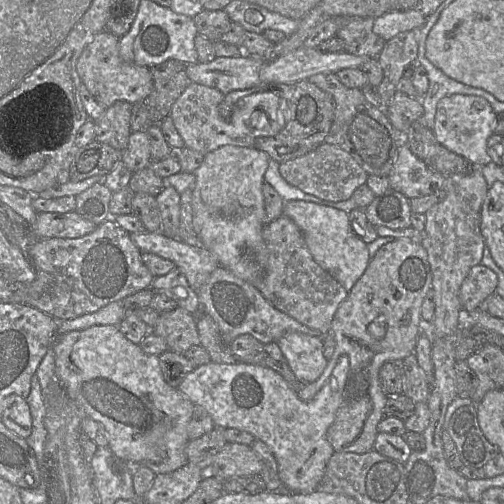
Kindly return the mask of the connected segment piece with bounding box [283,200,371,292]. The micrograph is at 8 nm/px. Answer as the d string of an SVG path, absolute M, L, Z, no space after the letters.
M292 200L284 201L283 215L290 218L301 230L315 262L349 292L365 272L371 258L367 244L353 233L348 214L329 206Z

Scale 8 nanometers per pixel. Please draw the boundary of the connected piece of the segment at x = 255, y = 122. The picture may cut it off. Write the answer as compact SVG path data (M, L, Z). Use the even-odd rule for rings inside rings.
M191 82L174 102L170 117L187 148L206 155L225 145L252 147L256 138L274 136L286 125L286 117L279 118L279 112L286 110L287 102L272 91L253 93L241 98L235 105L230 120L224 120L220 116L219 105L223 99L224 94L219 90Z

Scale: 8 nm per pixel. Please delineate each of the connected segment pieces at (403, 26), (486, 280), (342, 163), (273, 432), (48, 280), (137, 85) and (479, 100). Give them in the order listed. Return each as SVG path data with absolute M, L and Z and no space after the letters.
M416 8L407 11L389 12L375 18L373 32L388 41L400 33L422 28L426 17Z
M481 263L473 266L459 291L459 299L464 313L479 309L480 305L495 293L497 284L498 277L493 270Z
M326 142L301 157L280 163L279 172L287 183L302 192L331 202L350 199L369 176L349 153Z
M346 358L340 359L339 362L337 362L336 360L335 368L332 372L332 374L337 376L336 381L333 380L333 382L329 381L328 383L325 383L324 386L316 393L314 398L309 401L301 400L297 395L297 388L289 384L279 373L272 370L271 368L268 368L266 366L247 364L243 362L238 362L236 364L209 362L207 364L198 366L196 367L196 369L189 372L184 377L178 389L192 403L194 403L195 406L204 407L207 410L207 412L210 414L216 427L223 428L223 429L233 428L233 429L246 431L252 434L256 440L263 441L271 449L273 456L277 461L278 475L282 484L296 494L309 494L318 489L318 486L325 474L327 464L330 458L332 457L332 455L335 453L333 447L327 440L326 432L328 428L331 426L331 424L334 422L336 413L341 404L341 392L342 392L343 384L348 376L348 369L349 369L349 363L347 363Z
M106 220L92 233L75 239L40 239L30 249L30 258L35 268L35 279L29 284L8 283L15 293L15 302L26 304L61 321L92 313L105 305L122 301L127 296L151 286L155 278L143 264L142 252L130 238L130 234L117 225L115 220Z
M104 29L87 44L77 60L77 73L82 83L104 107L110 107L118 101L131 105L145 101L153 90L151 69L123 60L119 54L119 39L120 37Z
M454 94L442 98L435 114L434 128L436 140L448 150L462 156L473 166L481 167L491 162L487 152L488 138L494 133L496 113L483 97Z

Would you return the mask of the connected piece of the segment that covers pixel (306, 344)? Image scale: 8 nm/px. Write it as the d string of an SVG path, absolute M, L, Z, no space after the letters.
M289 332L276 343L300 385L316 381L325 370L328 360L323 354L321 338Z

